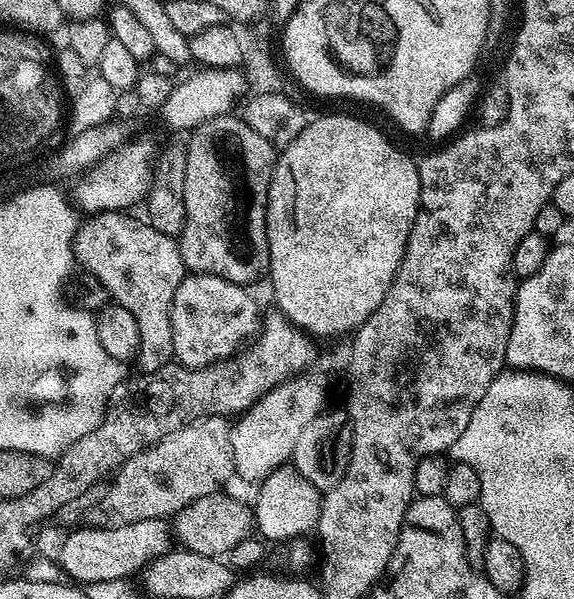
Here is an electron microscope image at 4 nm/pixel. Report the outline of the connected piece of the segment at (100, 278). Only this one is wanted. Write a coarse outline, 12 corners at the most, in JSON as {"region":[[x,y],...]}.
{"region":[[128,212],[78,224],[73,255],[138,325],[151,375],[174,360],[178,238]]}

